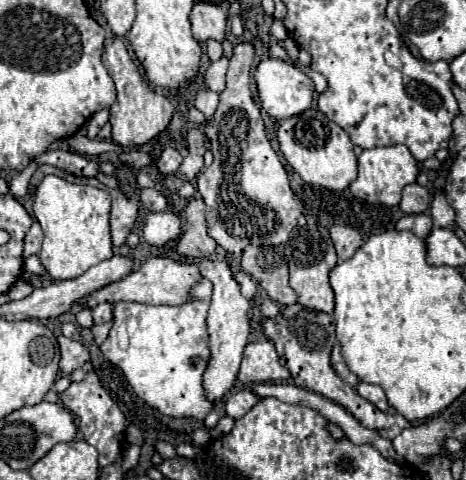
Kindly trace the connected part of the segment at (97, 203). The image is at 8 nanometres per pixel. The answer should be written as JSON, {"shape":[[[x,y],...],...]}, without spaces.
{"shape":[[[46,176],[36,188],[34,218],[44,232],[38,258],[54,280],[72,280],[88,268],[112,258],[112,240],[108,228],[110,196],[106,190],[70,184],[58,176]]]}

